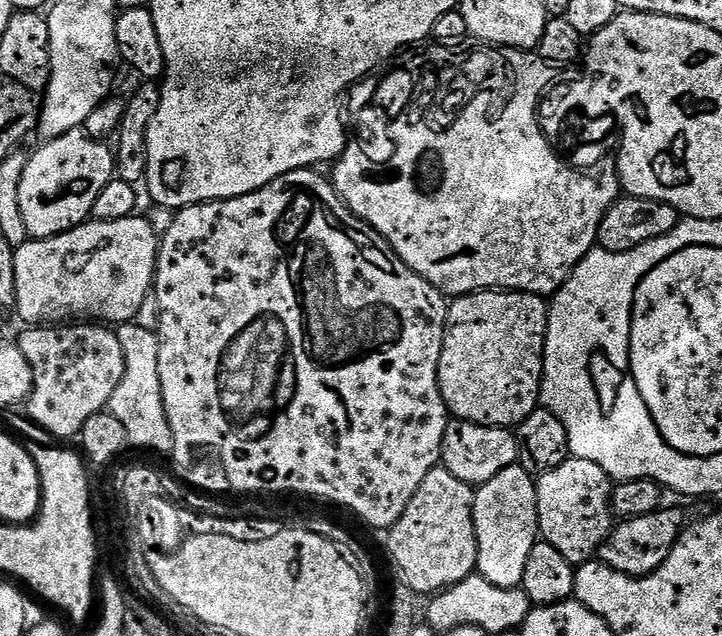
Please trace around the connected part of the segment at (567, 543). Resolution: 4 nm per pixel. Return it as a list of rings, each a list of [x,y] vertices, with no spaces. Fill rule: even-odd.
[[[569,458],[566,462],[562,462],[562,466],[535,477],[535,481],[539,539],[554,546],[554,550],[558,550],[558,554],[562,554],[562,558],[566,558],[566,562],[570,562],[573,566],[587,564],[599,553],[602,542],[606,542],[614,527],[612,477],[606,474],[606,470],[602,470],[602,466],[598,466],[598,462]]]

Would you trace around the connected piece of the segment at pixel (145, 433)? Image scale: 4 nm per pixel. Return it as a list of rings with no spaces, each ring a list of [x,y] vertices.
[[[134,322],[119,325],[115,333],[118,342],[122,342],[122,352],[126,354],[126,370],[122,374],[122,382],[118,382],[118,390],[114,390],[114,398],[110,398],[108,408],[112,416],[122,422],[131,447],[171,453],[174,448],[172,431],[162,402],[162,382],[158,374],[160,337],[156,332],[142,330],[142,326]]]

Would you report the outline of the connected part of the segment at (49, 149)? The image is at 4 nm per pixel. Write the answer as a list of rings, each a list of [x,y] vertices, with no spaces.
[[[83,130],[67,132],[39,146],[36,153],[29,155],[26,170],[22,170],[22,186],[18,186],[22,222],[26,222],[33,240],[45,240],[85,223],[98,194],[114,179],[113,149]]]

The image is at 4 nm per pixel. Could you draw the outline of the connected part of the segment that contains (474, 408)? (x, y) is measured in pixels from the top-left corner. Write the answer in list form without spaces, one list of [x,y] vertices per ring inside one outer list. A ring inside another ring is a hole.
[[[489,290],[486,292],[471,292],[469,296],[457,296],[448,304],[448,325],[444,327],[442,342],[442,358],[438,362],[438,386],[442,398],[446,402],[449,413],[455,419],[465,420],[471,424],[494,426],[495,428],[515,429],[540,404],[540,383],[544,373],[544,343],[548,329],[549,301],[543,296],[535,296],[529,292],[510,292],[507,290]]]

